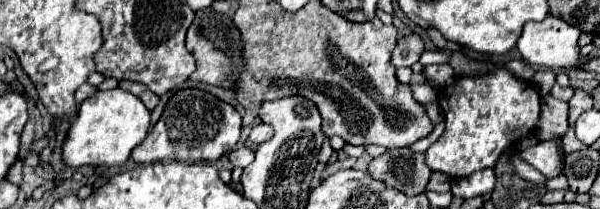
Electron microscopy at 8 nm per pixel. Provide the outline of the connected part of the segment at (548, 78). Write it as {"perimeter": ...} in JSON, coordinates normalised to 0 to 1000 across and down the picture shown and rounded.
{"perimeter":[[[895,340],[892,368],[888,368],[888,388],[895,397],[898,445],[912,455],[918,435],[918,416],[925,407],[925,349],[922,340]]]}

